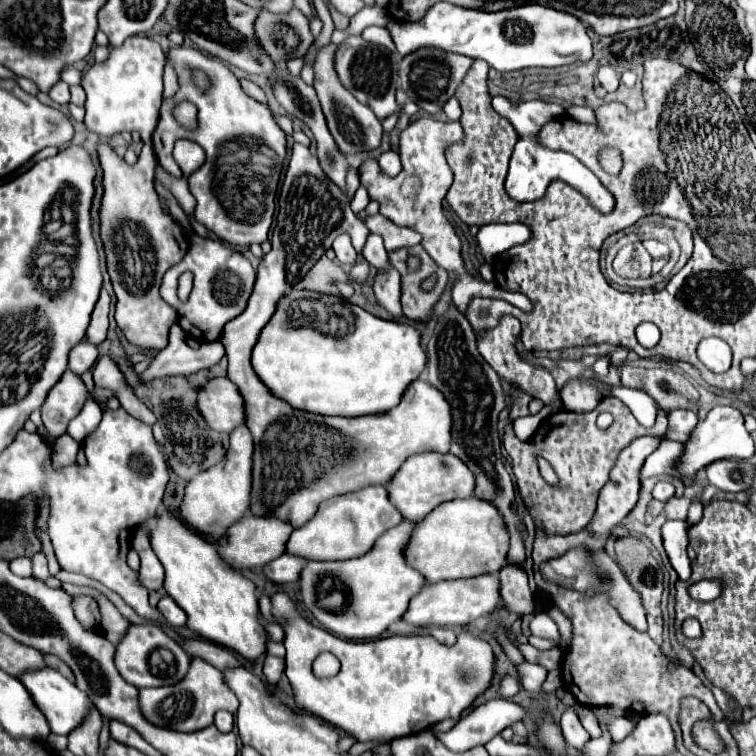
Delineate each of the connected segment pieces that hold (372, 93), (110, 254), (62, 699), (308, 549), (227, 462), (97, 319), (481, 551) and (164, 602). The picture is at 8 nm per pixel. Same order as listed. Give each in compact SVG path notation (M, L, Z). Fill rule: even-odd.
M348 36L336 50L334 68L342 86L362 104L370 106L376 118L384 120L392 114L400 114L400 104L396 102L396 82L398 82L398 64L394 54L380 46L362 40L360 36Z
M106 142L98 144L98 158L104 188L100 202L100 238L106 252L106 268L118 298L114 318L132 344L148 350L162 350L168 344L168 328L178 320L178 314L162 300L160 284L166 270L184 258L188 240L162 208L154 190L156 156L152 154L152 146L144 144L134 166L128 166Z
M46 668L46 670L36 670L36 672L26 672L22 678L22 684L28 688L28 692L32 694L36 706L44 712L44 716L48 718L48 724L50 724L50 730L54 734L62 734L62 736L68 736L72 730L76 730L84 718L90 714L90 710L94 708L90 698L78 690L76 684L72 684L68 678L64 678L58 670L54 668Z
M368 486L352 494L340 494L322 502L318 512L304 526L296 528L286 544L288 554L296 554L304 560L348 560L362 556L372 548L376 538L386 530L398 526L402 514L388 502L384 486Z
M238 426L230 434L230 448L222 462L196 474L186 484L186 492L180 504L180 520L202 536L224 536L228 526L244 516L248 510L252 488L252 434L246 426Z
M102 288L100 298L96 302L96 308L92 312L92 320L86 332L86 340L92 344L100 344L106 338L108 332L108 310L110 310L110 296L108 292Z
M470 496L466 500L442 502L428 518L416 522L412 538L404 548L404 558L426 578L426 582L440 582L496 574L506 560L506 552L508 532L502 516L486 500Z
M168 594L158 602L158 610L160 610L160 614L166 618L166 622L170 622L172 626L180 628L180 626L186 624L186 614L184 614L184 610L182 610Z

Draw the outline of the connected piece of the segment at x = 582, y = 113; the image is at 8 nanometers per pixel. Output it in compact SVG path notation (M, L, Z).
M570 106L568 108L568 114L578 120L578 122L586 122L586 124L594 124L596 118L594 118L594 108L592 106Z

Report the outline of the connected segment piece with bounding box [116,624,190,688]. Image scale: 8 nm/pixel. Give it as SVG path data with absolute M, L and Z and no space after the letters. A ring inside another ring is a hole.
M146 624L146 626L130 626L126 636L120 640L120 646L116 646L116 668L118 672L124 676L126 682L134 684L136 688L146 688L146 686L170 686L176 684L180 680L184 680L184 676L188 674L190 668L190 656L168 636L162 632L162 628ZM156 648L168 648L174 658L176 658L176 674L172 678L156 678L150 674L150 666L148 666L148 656L152 650Z

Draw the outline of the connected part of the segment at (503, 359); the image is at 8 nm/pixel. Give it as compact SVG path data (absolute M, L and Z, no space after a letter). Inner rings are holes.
M502 316L498 326L496 328L490 328L490 330L482 330L480 336L478 336L478 350L480 354L484 356L484 360L496 370L496 374L508 382L510 386L518 388L520 392L526 392L530 394L532 398L540 398L546 406L550 404L556 404L554 412L558 412L562 408L562 400L560 400L560 394L558 394L558 388L550 376L548 370L544 368L536 368L536 366L530 366L528 362L520 360L516 348L514 348L514 342L516 342L516 336L520 334L520 322L516 322L512 316Z

